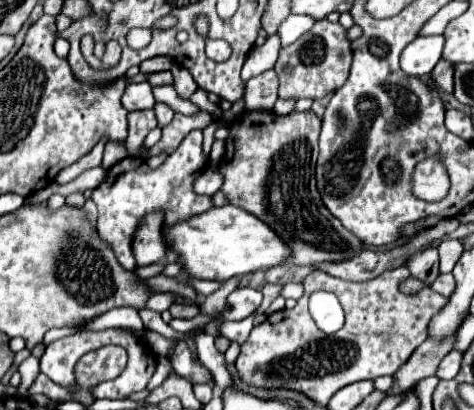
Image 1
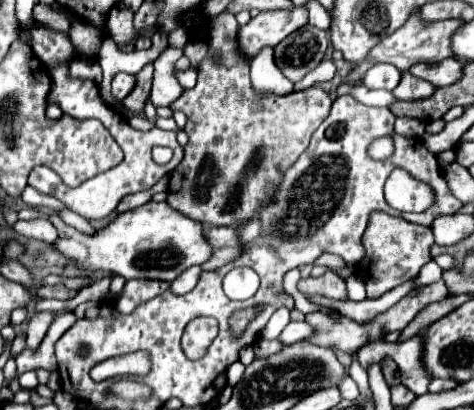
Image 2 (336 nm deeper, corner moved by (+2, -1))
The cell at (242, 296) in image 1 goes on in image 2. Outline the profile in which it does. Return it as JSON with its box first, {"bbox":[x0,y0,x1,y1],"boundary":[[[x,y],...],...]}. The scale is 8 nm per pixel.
{"bbox":[311,279,413,321],"boundary":[[[413,279],[411,281],[405,281],[405,285],[399,285],[397,289],[389,291],[387,295],[371,301],[371,299],[365,299],[365,301],[343,301],[343,303],[335,303],[335,301],[325,301],[325,297],[311,297],[313,303],[319,303],[319,305],[327,305],[327,307],[335,307],[341,311],[341,315],[349,315],[357,321],[371,321],[375,317],[375,313],[383,313],[385,309],[389,309],[393,303],[401,301],[403,295],[407,295],[411,291],[411,285],[413,285]]]}

